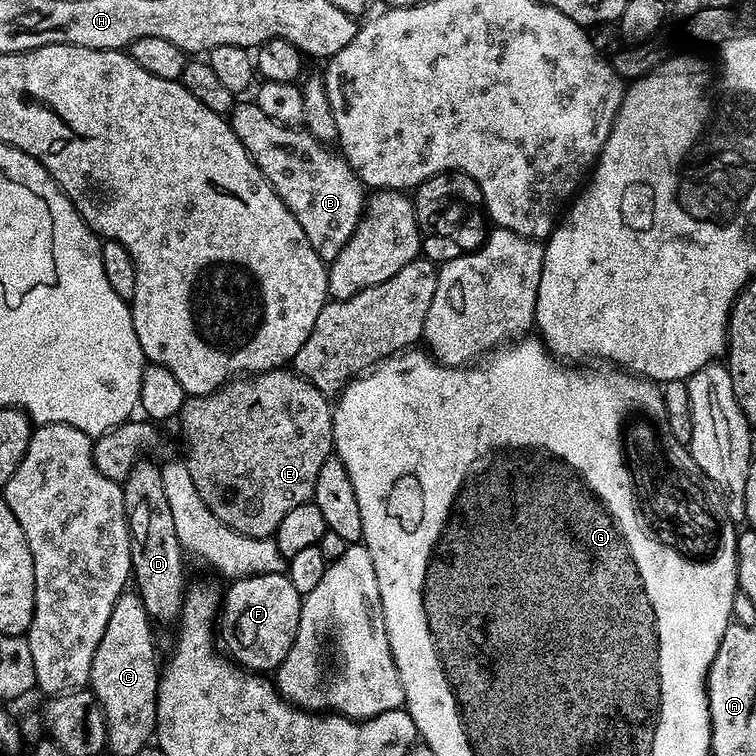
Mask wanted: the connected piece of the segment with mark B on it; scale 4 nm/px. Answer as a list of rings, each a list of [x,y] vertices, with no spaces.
[[[254,102],[233,103],[230,123],[238,142],[242,142],[266,182],[270,182],[270,186],[276,191],[278,198],[282,198],[290,214],[298,218],[298,226],[302,226],[306,238],[310,238],[310,246],[314,246],[318,258],[325,262],[335,260],[342,246],[350,242],[361,216],[364,215],[366,186],[357,178],[356,171],[349,166],[339,151],[331,152],[332,148],[327,143],[312,137],[303,127],[279,124],[274,122],[274,118],[266,118],[266,114],[262,114],[262,110],[258,110]]]

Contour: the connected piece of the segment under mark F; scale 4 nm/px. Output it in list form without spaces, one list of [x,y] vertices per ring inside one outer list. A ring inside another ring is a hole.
[[[284,572],[233,579],[228,585],[218,612],[218,632],[228,647],[227,655],[242,668],[257,674],[271,673],[286,658],[296,636],[302,594],[294,590]]]

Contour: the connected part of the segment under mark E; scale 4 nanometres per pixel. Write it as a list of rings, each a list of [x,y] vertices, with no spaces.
[[[284,368],[244,374],[223,384],[217,392],[185,399],[178,425],[188,451],[186,463],[195,489],[216,518],[242,535],[271,537],[294,506],[307,504],[315,497],[318,470],[334,452],[333,405],[328,400],[308,380]]]

